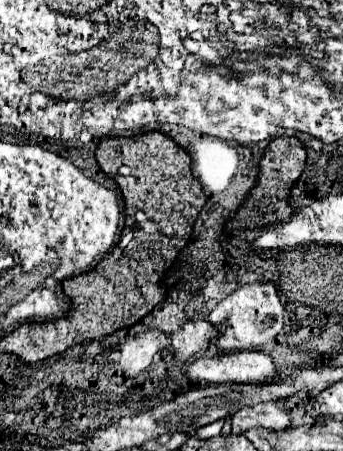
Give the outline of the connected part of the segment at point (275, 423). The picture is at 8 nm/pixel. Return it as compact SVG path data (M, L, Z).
M276 401L258 403L254 407L242 407L232 415L232 433L242 435L248 427L266 427L274 431L284 431L290 427L290 413L282 409Z

